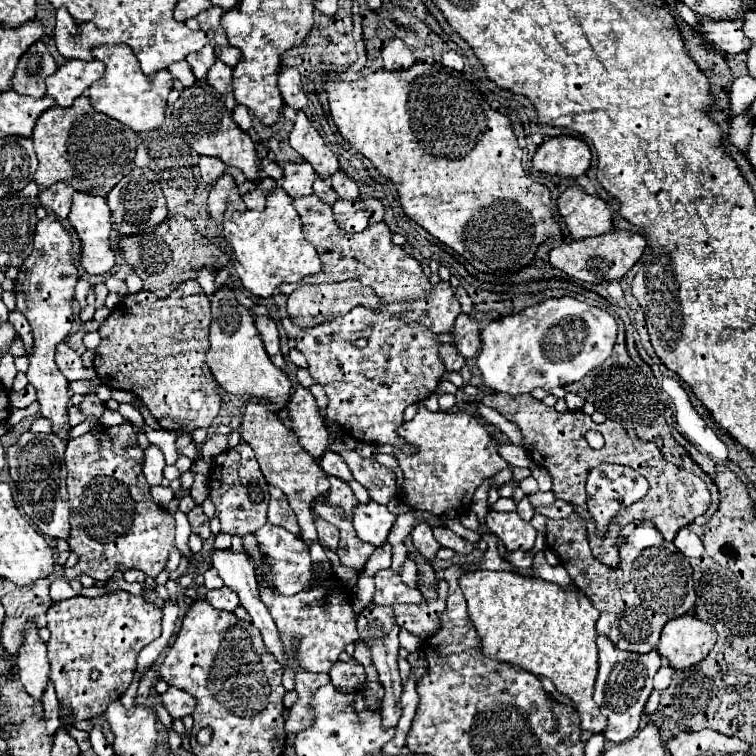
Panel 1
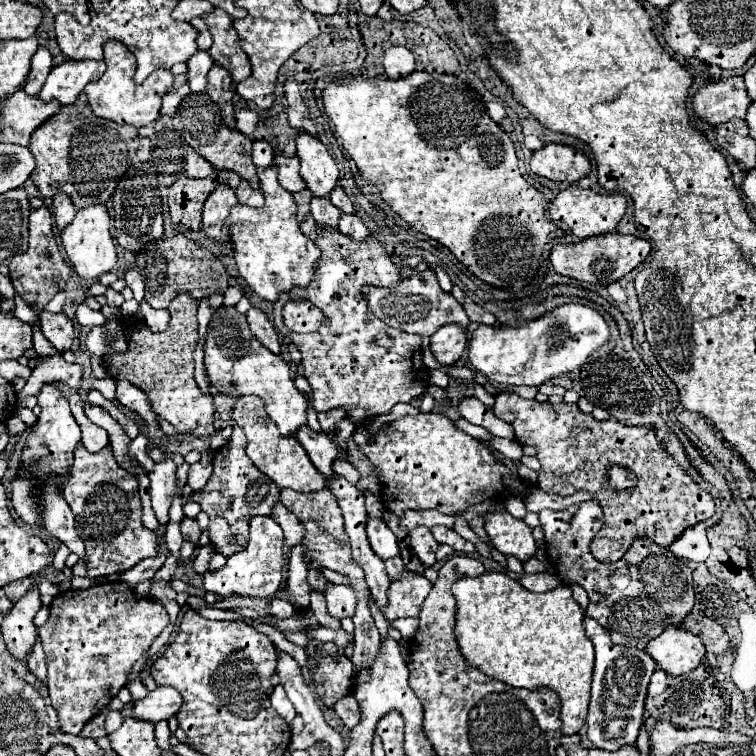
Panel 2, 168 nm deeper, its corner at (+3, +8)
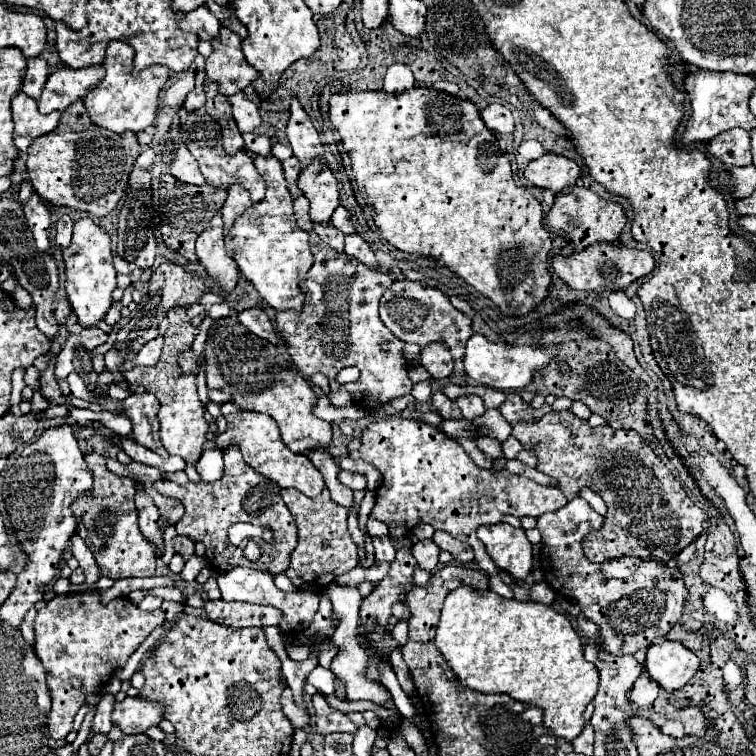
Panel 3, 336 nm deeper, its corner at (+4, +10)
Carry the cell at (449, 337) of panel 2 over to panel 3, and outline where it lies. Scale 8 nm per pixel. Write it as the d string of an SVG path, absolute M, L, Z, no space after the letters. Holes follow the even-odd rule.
M433 342L421 348L419 362L435 380L447 378L453 370L453 358L449 354L449 348L443 342Z

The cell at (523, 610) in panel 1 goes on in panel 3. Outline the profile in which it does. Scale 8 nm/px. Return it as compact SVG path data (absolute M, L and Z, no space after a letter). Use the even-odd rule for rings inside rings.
M461 586L459 590L453 590L443 604L435 644L463 686L483 694L509 694L513 700L541 708L545 728L551 728L557 738L571 742L581 734L585 726L583 712L597 694L599 674L595 672L595 666L583 658L581 638L571 628L569 618L555 612L551 606L507 600L491 590L481 594L469 586Z

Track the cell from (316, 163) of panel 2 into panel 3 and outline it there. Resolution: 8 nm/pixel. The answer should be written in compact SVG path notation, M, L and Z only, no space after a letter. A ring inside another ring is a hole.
M315 160L307 170L299 174L297 186L309 200L309 216L315 224L329 224L335 208L339 206L339 190L333 172L321 168Z

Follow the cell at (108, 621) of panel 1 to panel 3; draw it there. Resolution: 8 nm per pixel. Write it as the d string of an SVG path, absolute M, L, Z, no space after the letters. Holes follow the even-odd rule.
M97 592L61 594L47 602L35 618L35 654L45 666L51 692L51 712L47 716L49 736L65 738L73 728L73 718L85 702L85 694L103 688L111 674L121 668L141 642L165 622L161 610L143 612L129 598L115 598L109 604L99 602ZM71 678L81 678L83 690L71 686Z

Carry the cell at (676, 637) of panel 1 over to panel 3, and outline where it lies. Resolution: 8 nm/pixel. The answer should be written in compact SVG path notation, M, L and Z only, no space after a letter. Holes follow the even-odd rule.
M663 640L647 650L645 672L667 692L683 688L695 676L697 668L699 658L681 642Z

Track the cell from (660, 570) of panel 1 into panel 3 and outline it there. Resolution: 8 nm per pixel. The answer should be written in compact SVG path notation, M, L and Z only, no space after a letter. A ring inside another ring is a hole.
M583 498L571 500L563 510L543 514L537 520L541 532L543 580L557 594L577 602L581 614L599 626L599 644L605 652L615 656L635 654L667 636L673 624L681 618L687 588L677 568L669 568L657 560L625 556L603 564L589 562L583 554L581 540L601 524L603 516Z

